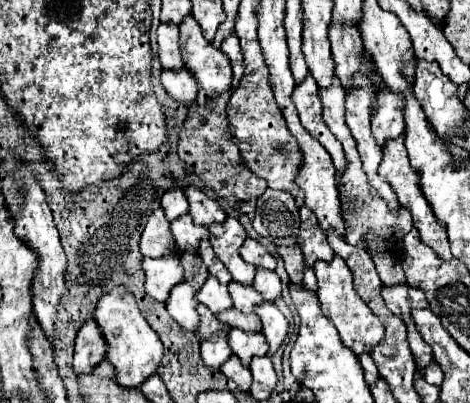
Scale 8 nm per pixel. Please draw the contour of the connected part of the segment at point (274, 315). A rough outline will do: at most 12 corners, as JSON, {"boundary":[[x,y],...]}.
{"boundary":[[273,302],[255,312],[273,356],[287,336],[289,324]]}

